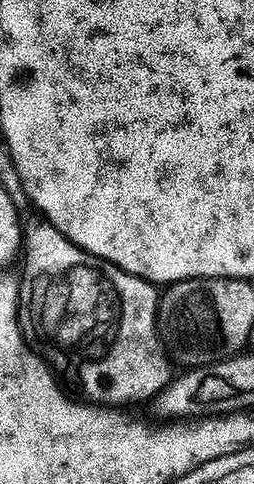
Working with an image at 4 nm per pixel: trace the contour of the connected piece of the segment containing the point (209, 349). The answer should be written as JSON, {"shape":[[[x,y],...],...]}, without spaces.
{"shape":[[[210,279],[178,281],[163,290],[158,301],[158,337],[162,345],[164,341],[163,348],[167,356],[175,364],[177,361],[184,371],[208,369],[223,361],[231,361],[238,351],[234,343],[229,341],[228,333],[225,333],[224,321],[219,312],[219,300],[215,298],[213,280]]]}

